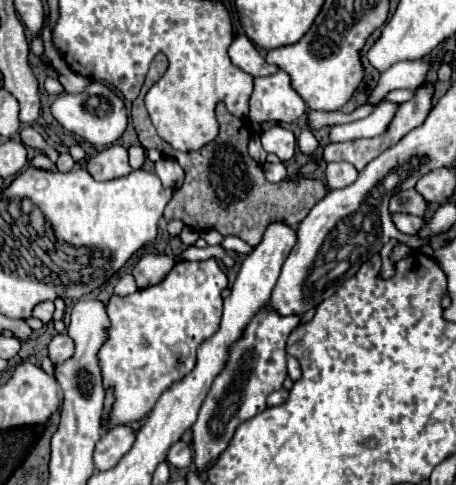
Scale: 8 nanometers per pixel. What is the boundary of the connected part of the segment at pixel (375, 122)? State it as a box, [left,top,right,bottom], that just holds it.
[329,102,397,142]

